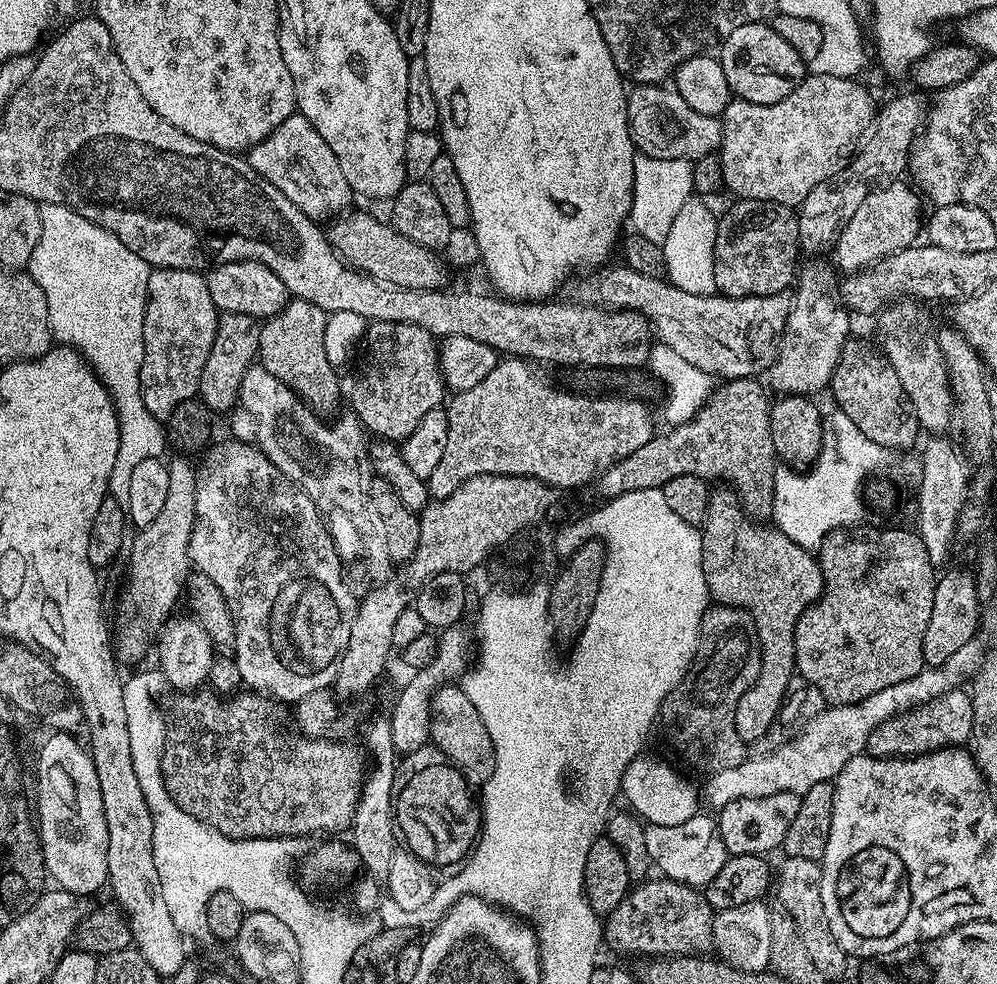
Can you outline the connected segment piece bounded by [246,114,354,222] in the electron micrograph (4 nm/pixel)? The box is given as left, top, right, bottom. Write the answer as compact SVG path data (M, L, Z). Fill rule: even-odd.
M299 114L286 118L265 140L248 149L246 159L258 175L282 190L298 210L317 222L343 213L354 200L352 187L346 182L346 174L342 174L342 166L338 166L338 158L334 158L334 150L326 146L322 134L314 130L312 123Z

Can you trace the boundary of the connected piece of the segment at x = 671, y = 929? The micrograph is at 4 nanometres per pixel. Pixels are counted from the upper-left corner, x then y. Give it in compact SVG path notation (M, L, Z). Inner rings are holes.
M659 878L637 883L623 902L602 924L602 940L616 952L635 958L653 956L694 956L707 953L713 947L712 917L714 909L691 884Z

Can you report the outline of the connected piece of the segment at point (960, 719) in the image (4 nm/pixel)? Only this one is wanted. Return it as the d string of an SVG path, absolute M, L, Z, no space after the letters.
M963 687L952 688L945 696L935 696L907 712L891 716L870 734L867 751L873 756L919 756L937 748L964 746L972 739L974 706Z

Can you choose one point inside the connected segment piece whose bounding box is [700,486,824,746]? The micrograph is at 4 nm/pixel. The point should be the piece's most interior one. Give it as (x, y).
(747, 566)

